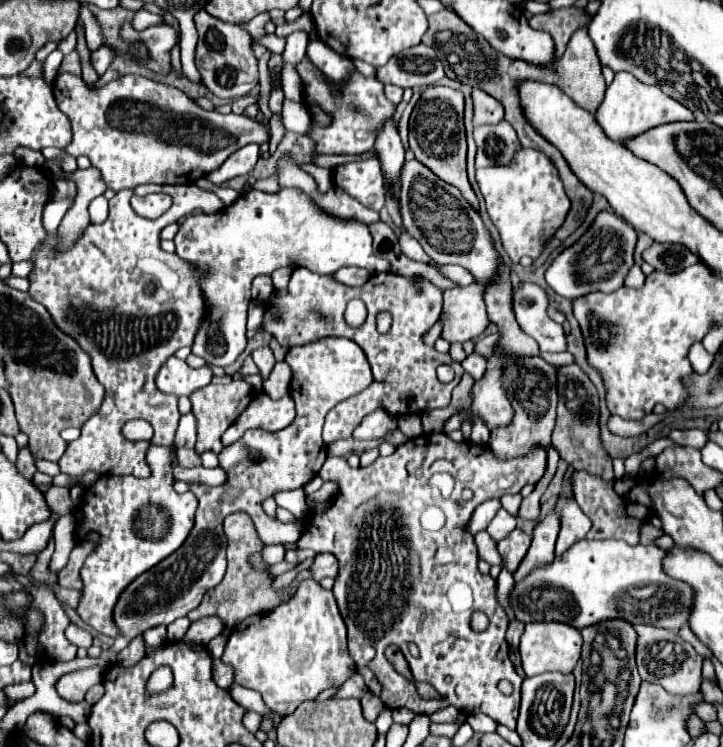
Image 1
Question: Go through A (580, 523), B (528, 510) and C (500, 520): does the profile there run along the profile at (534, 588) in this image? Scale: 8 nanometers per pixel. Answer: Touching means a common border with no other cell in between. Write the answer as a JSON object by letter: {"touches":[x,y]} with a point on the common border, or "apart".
{"A":{"touches":[569,547]},"B":"apart","C":"apart"}

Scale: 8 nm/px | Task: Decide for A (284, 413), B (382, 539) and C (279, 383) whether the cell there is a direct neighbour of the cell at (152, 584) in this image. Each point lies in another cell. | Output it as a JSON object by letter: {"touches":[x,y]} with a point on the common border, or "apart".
{"A":{"touches":[265,429]},"B":{"touches":[321,465]},"C":{"touches":[291,374]}}

